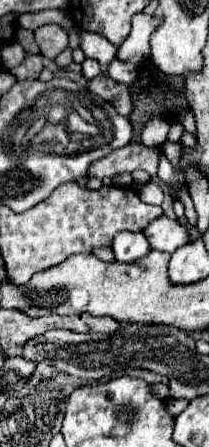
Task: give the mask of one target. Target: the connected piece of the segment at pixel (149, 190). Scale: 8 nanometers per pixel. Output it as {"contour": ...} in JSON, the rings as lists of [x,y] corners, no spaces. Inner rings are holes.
{"contour":[[[150,180],[148,184],[144,184],[142,190],[140,190],[140,200],[146,202],[146,204],[156,204],[156,206],[160,206],[160,204],[162,204],[162,198],[164,198],[162,188],[160,188],[156,182],[152,182],[152,180]]]}

